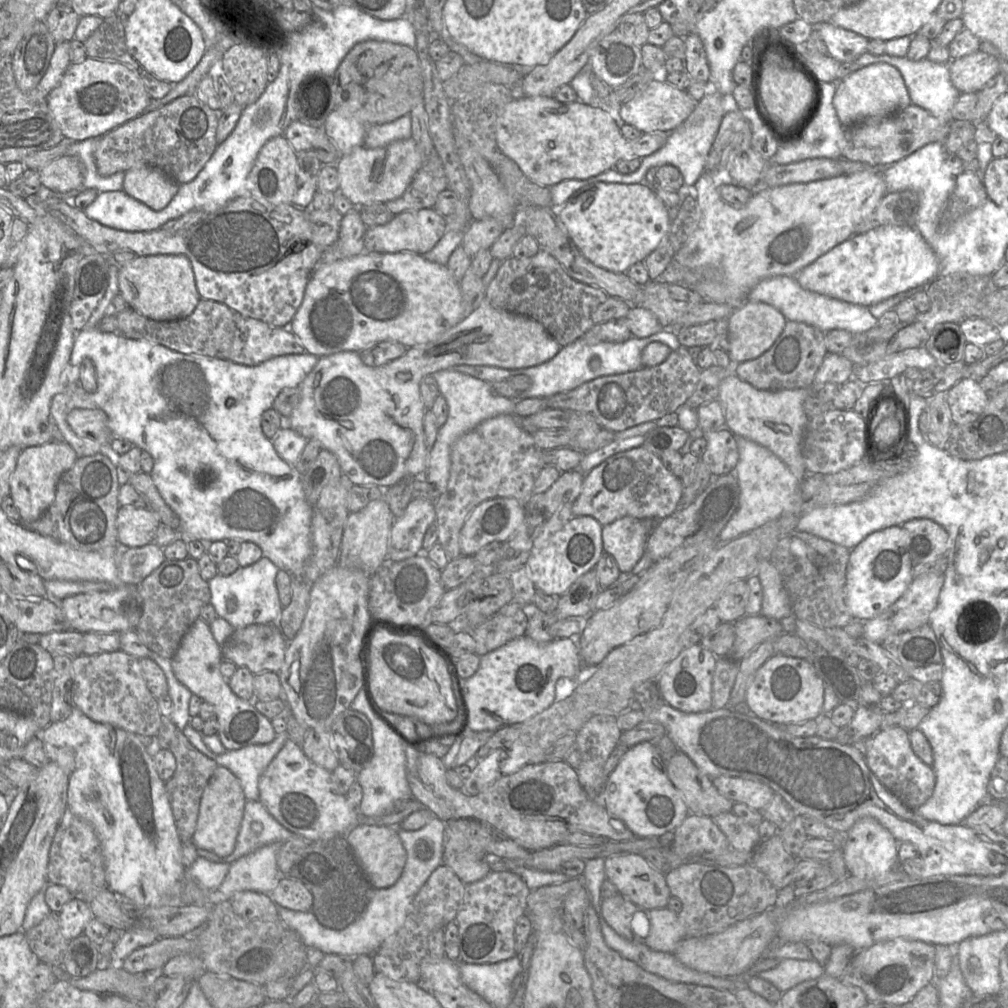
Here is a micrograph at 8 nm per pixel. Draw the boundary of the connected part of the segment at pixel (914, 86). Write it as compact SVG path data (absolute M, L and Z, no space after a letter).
M869 52L862 54L855 63L862 67L877 63L887 63L896 67L904 79L912 104L929 111L942 122L951 123L953 121L951 111L961 93L951 82L948 64L935 63L927 58L912 61L907 57L896 57L887 54L873 55Z

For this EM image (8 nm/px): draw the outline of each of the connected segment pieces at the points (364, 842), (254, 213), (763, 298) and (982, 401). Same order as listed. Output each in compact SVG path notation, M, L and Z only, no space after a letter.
M357 824L346 834L346 840L366 882L371 882L376 888L388 888L397 882L405 867L407 853L396 826Z
M41 185L25 200L32 208L43 208L70 227L99 254L129 250L136 256L186 256L192 265L201 299L223 303L244 316L288 332L292 332L291 321L303 302L306 286L324 251L313 239L308 212L293 204L273 205L251 195L236 197L215 212L205 214L197 223L176 232L161 228L151 231L110 228L89 218L61 195Z
M779 275L761 280L750 290L747 300L770 304L778 309L786 320L804 322L823 332L844 329L855 334L878 325L878 319L870 313L867 307L804 289L794 276Z
M963 378L948 390L948 404L954 424L974 421L985 409L988 394L975 378Z

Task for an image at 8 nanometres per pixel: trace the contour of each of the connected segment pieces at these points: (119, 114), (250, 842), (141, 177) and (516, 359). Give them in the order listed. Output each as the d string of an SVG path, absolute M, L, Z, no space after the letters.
M87 58L81 63L71 63L46 100L65 138L80 141L100 137L143 114L152 99L137 72L118 62Z
M247 800L244 806L244 814L241 822L240 831L237 837L236 845L233 852L225 857L219 857L213 852L197 848L197 853L208 860L214 862L232 864L243 856L246 856L258 848L271 843L284 843L297 837L302 837L291 832L279 823L266 809L259 800Z
M152 166L125 172L123 191L153 210L165 208L176 195L180 184Z
M484 298L476 309L437 339L411 347L402 357L383 366L365 365L358 352L338 352L320 357L313 370L297 386L301 399L291 415L283 417L284 426L297 431L308 441L318 440L323 449L335 454L342 474L353 485L377 486L386 490L402 479L415 478L426 474L428 470L430 451L425 444L423 428L424 415L428 409L420 394L420 382L425 376L456 365L527 368L552 359L560 348L560 344L538 321L496 309Z

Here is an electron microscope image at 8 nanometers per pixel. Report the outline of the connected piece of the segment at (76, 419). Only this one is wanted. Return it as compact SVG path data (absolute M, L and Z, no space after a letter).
M74 408L67 415L67 423L77 436L102 446L107 446L113 438L107 415L98 408Z

